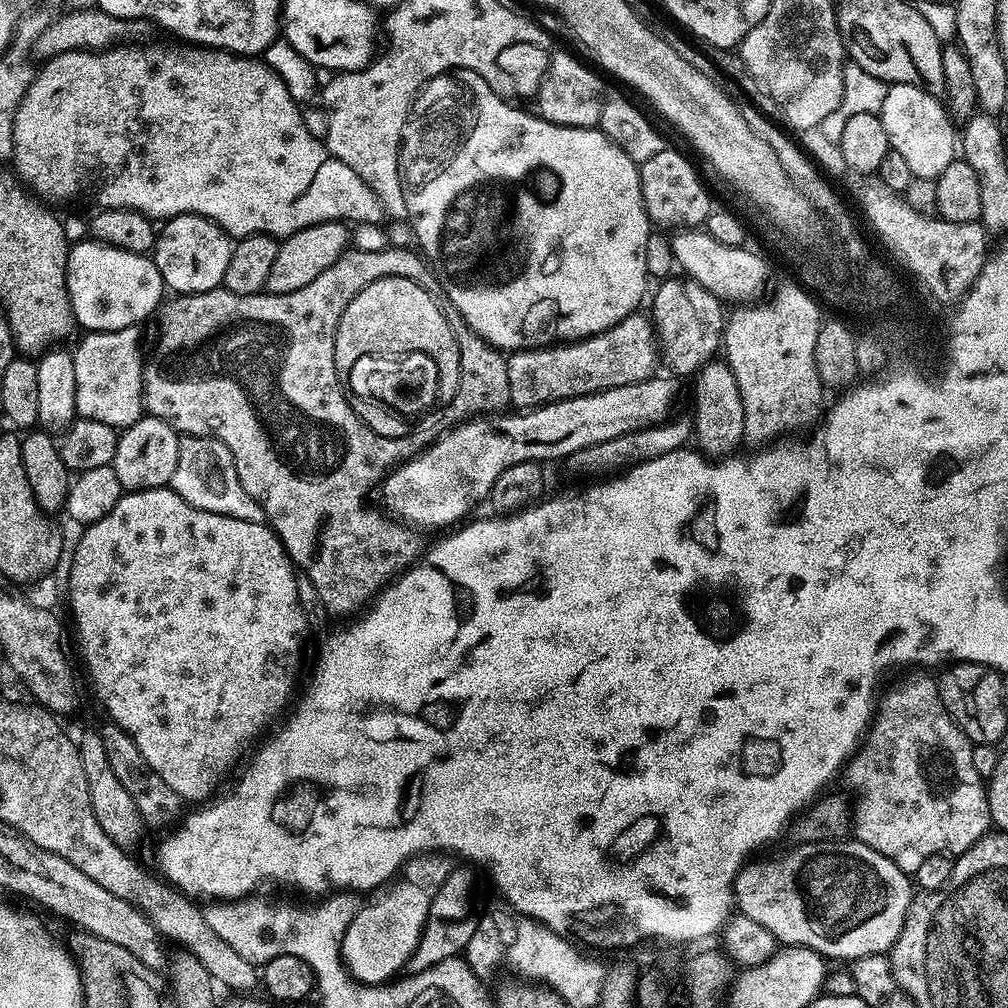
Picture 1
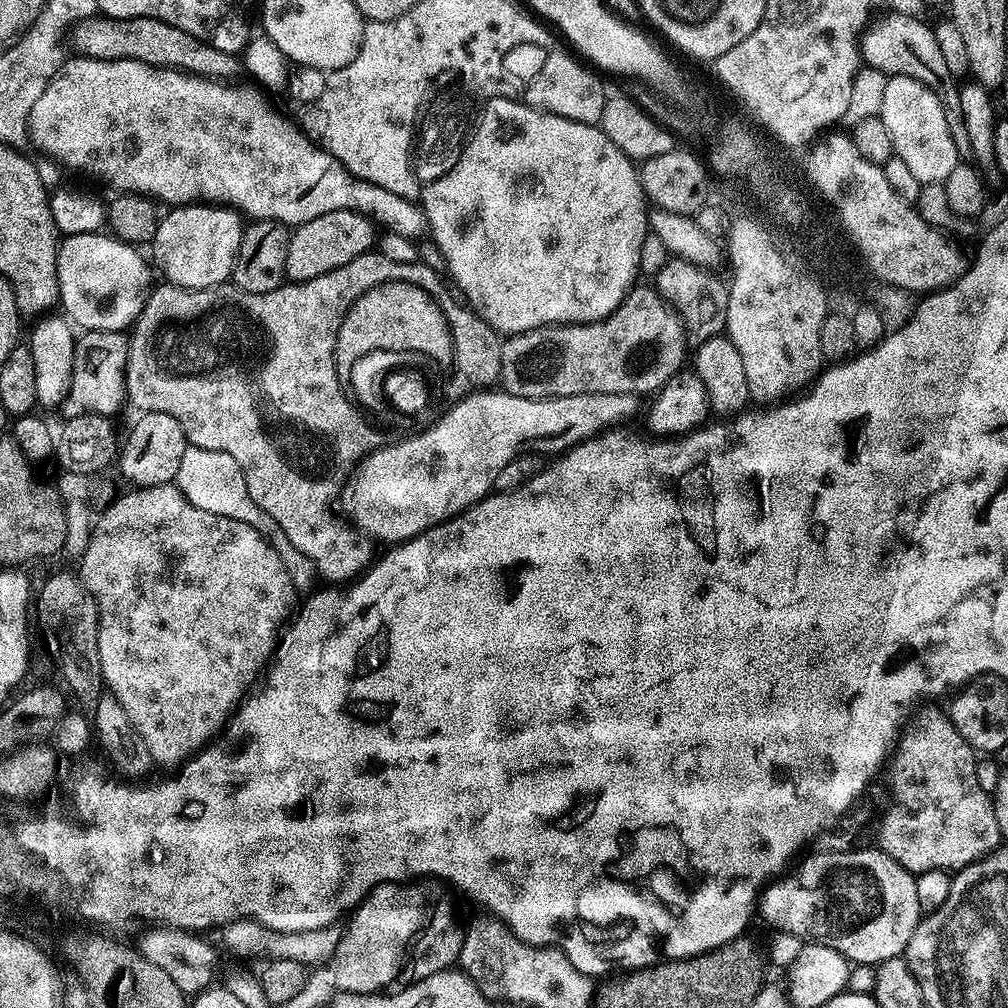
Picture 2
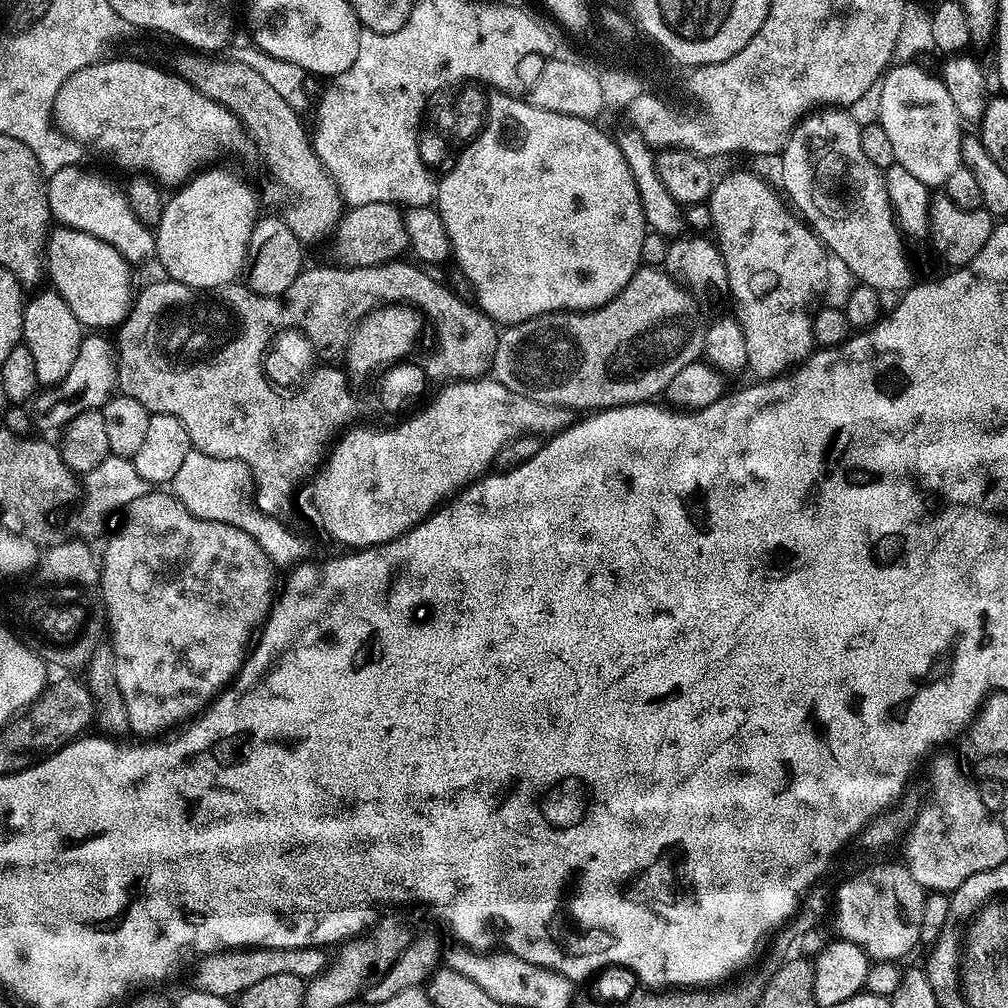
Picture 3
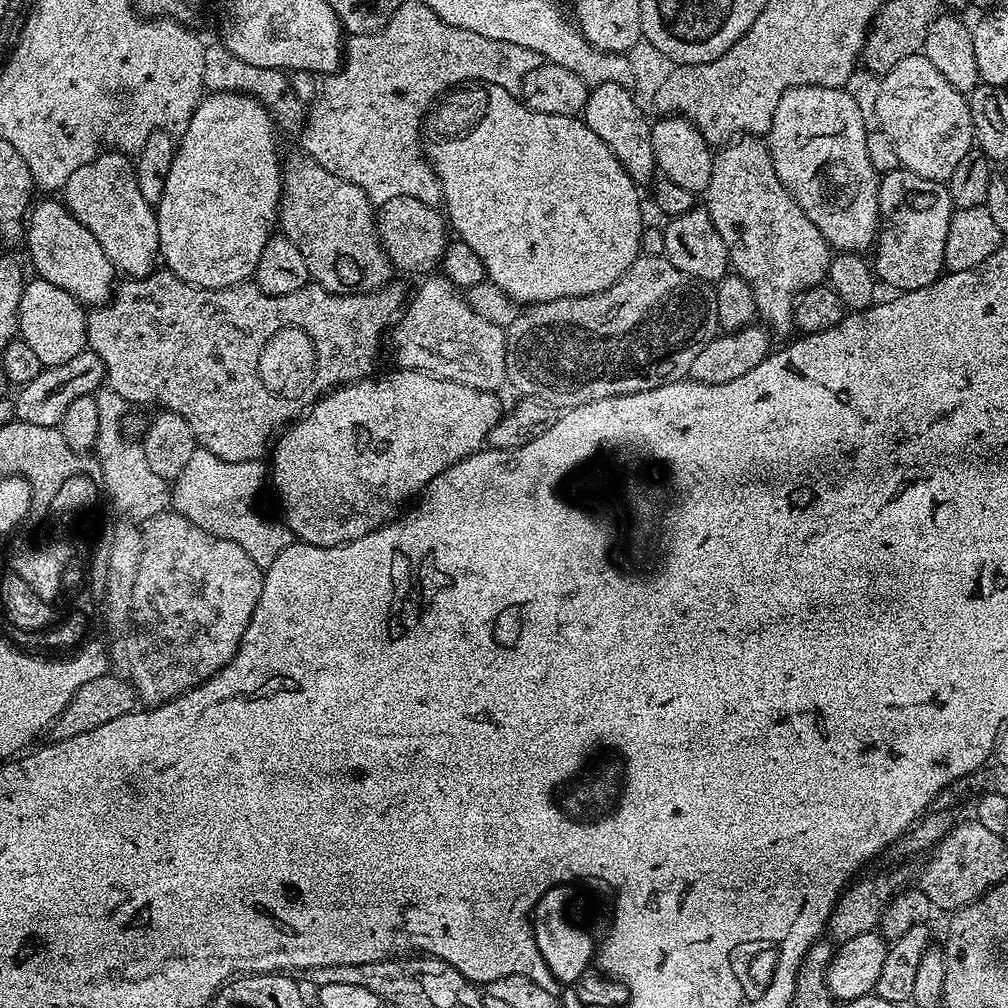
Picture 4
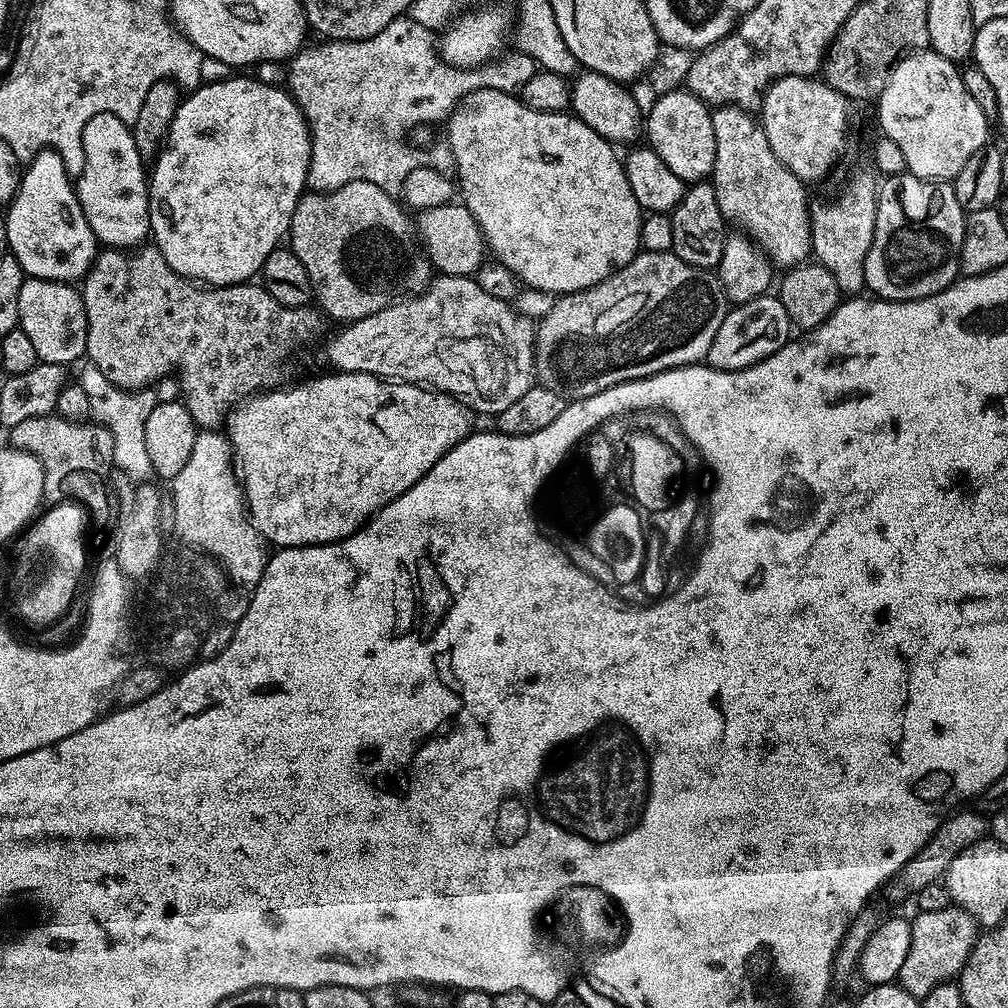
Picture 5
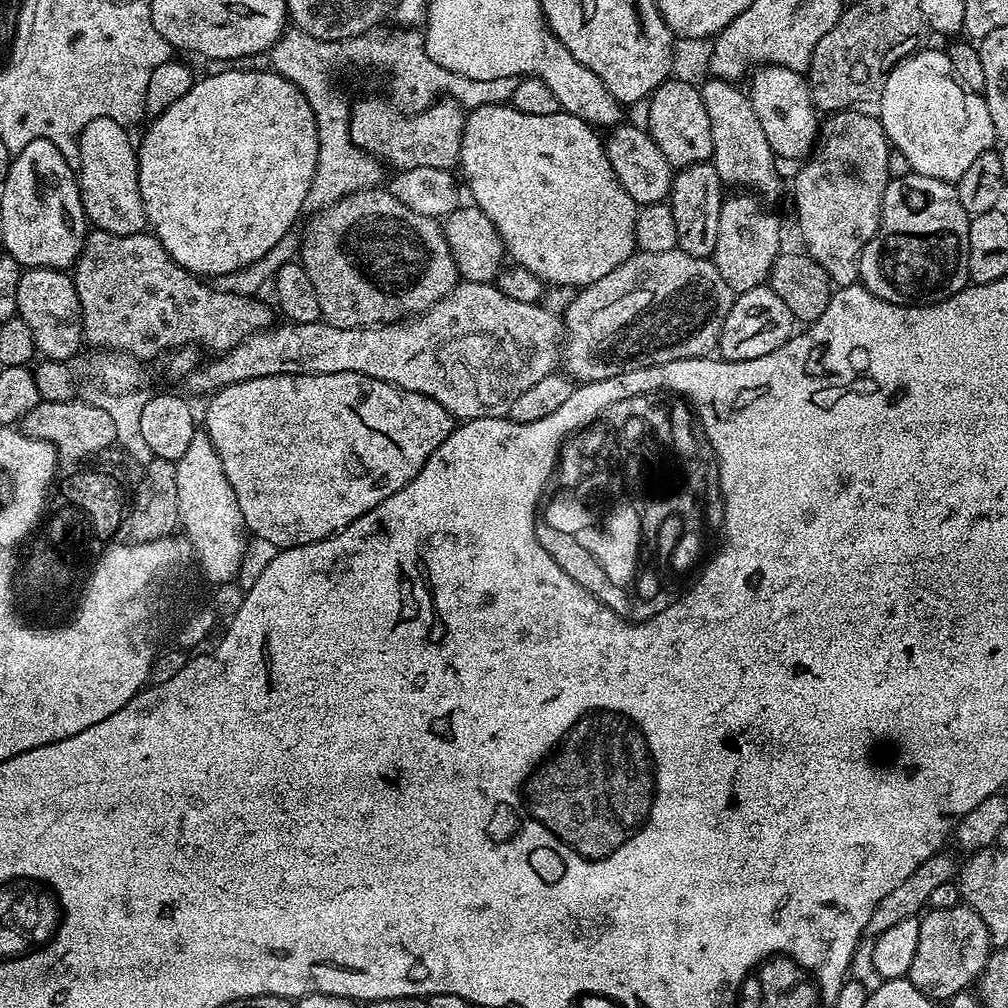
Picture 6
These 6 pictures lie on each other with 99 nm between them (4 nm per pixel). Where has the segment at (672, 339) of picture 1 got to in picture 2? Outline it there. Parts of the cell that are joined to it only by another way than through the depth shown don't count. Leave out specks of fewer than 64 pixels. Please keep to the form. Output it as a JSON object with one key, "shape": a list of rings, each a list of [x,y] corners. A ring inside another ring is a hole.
{"shape":[[[669,258],[666,266],[662,266],[662,270],[654,278],[656,291],[680,313],[691,339],[696,342],[721,335],[728,323],[728,284],[720,281],[712,272],[715,271],[694,261]]]}

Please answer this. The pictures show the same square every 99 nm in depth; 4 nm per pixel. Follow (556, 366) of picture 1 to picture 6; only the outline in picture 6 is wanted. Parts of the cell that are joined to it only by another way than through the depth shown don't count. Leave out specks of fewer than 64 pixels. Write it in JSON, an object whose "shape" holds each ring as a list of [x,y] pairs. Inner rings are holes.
{"shape":[[[679,248],[670,250],[666,254],[646,254],[637,251],[629,260],[622,262],[622,266],[610,270],[610,274],[606,274],[606,278],[598,278],[598,282],[583,285],[577,291],[576,297],[574,297],[569,308],[562,315],[562,324],[566,329],[566,335],[562,340],[563,371],[573,381],[580,384],[589,384],[590,382],[602,382],[602,378],[614,378],[614,374],[626,374],[626,370],[642,370],[643,368],[653,368],[659,364],[674,362],[675,360],[699,360],[707,357],[711,353],[708,351],[711,348],[713,351],[720,343],[722,322],[726,322],[726,314],[730,314],[733,299],[732,288],[726,286],[722,274],[718,274],[718,270],[711,259],[694,258],[690,254],[681,252]]]}

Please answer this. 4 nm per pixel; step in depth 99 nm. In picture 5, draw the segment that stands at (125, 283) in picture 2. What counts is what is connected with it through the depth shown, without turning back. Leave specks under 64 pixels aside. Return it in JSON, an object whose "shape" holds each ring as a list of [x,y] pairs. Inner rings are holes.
{"shape":[[[45,150],[30,161],[23,169],[20,189],[17,190],[12,203],[7,205],[6,212],[8,217],[2,220],[2,226],[8,235],[7,251],[14,258],[18,258],[25,277],[57,280],[67,284],[83,281],[88,275],[98,255],[98,241],[90,228],[90,223],[86,220],[86,215],[82,212],[73,181],[58,153]]]}

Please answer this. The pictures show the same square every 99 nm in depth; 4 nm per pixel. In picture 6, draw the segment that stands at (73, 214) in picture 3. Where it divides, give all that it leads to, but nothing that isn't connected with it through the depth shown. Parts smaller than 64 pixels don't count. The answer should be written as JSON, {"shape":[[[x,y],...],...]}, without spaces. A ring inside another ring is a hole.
{"shape":[[[108,116],[91,119],[83,127],[79,136],[79,158],[78,183],[80,185],[80,197],[83,200],[85,217],[89,223],[96,228],[104,229],[112,234],[134,234],[143,231],[147,227],[147,216],[144,203],[141,200],[140,183],[137,172],[137,149],[135,143],[131,142],[127,133],[127,127],[114,122]]]}

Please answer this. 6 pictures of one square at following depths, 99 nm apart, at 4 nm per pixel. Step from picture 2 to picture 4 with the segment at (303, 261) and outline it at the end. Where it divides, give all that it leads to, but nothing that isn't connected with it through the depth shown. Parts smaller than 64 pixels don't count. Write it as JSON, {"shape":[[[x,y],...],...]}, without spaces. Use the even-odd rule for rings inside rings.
{"shape":[[[390,198],[390,202],[379,205],[376,212],[376,230],[380,234],[380,244],[388,255],[388,261],[393,264],[395,271],[400,272],[424,272],[420,274],[432,274],[441,267],[444,259],[444,250],[450,243],[450,225],[443,211],[437,210],[426,202],[418,202],[418,198]]]}

